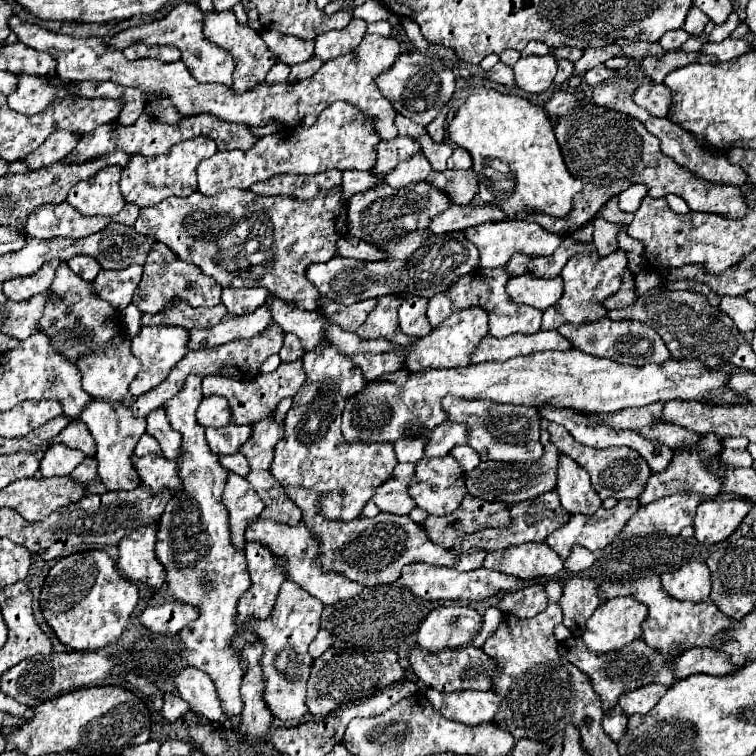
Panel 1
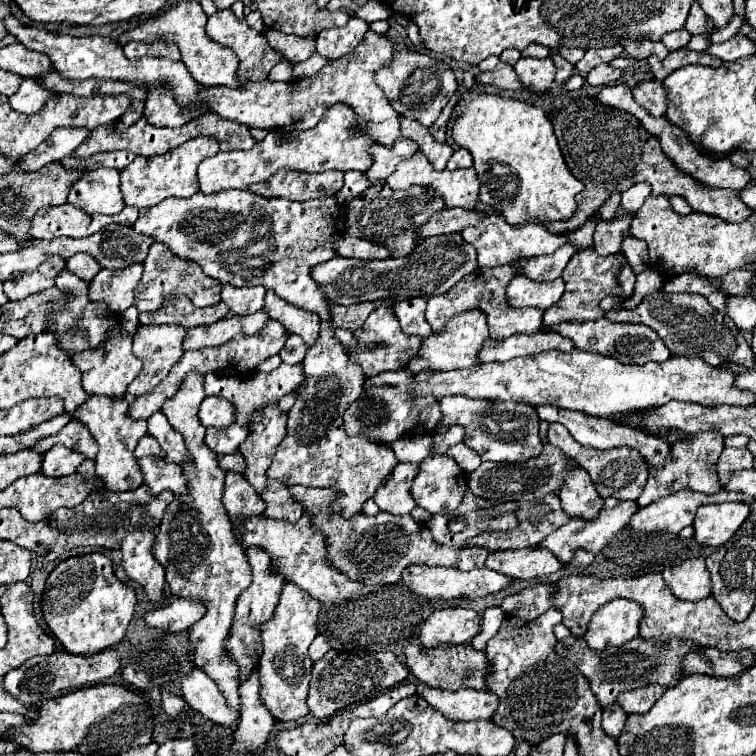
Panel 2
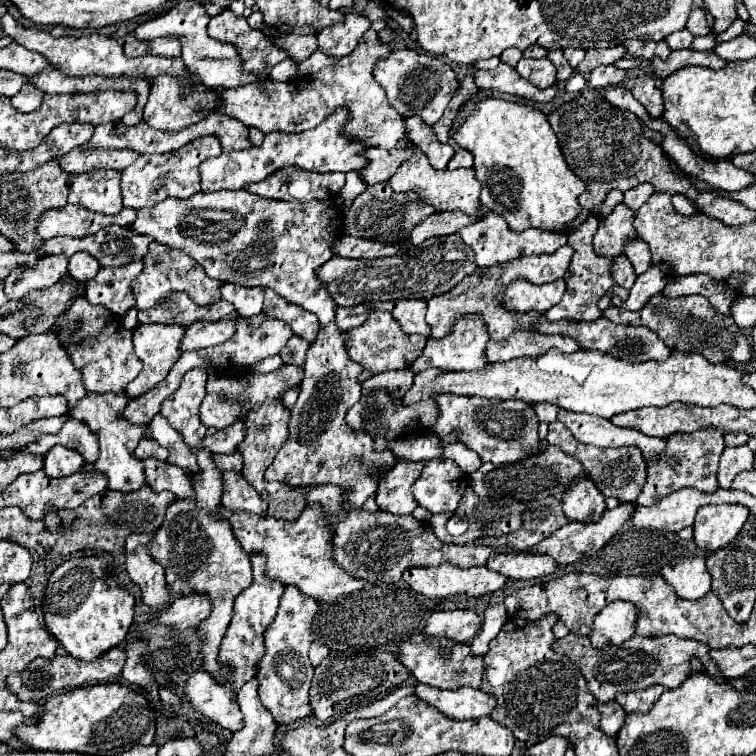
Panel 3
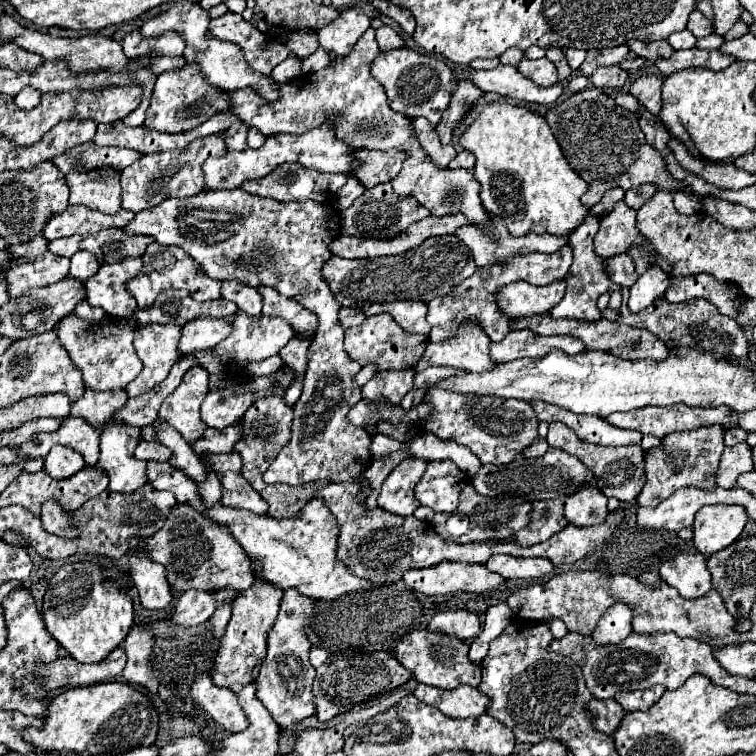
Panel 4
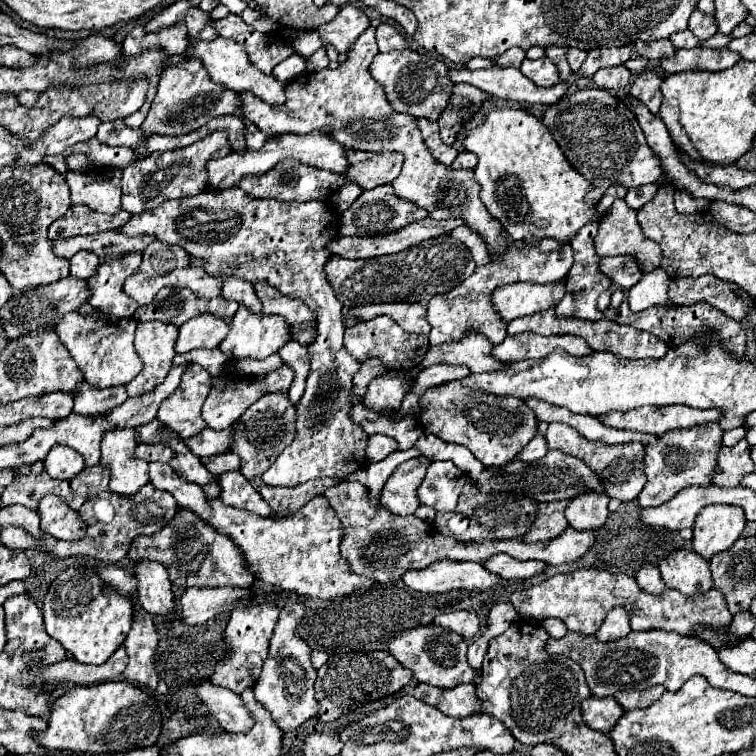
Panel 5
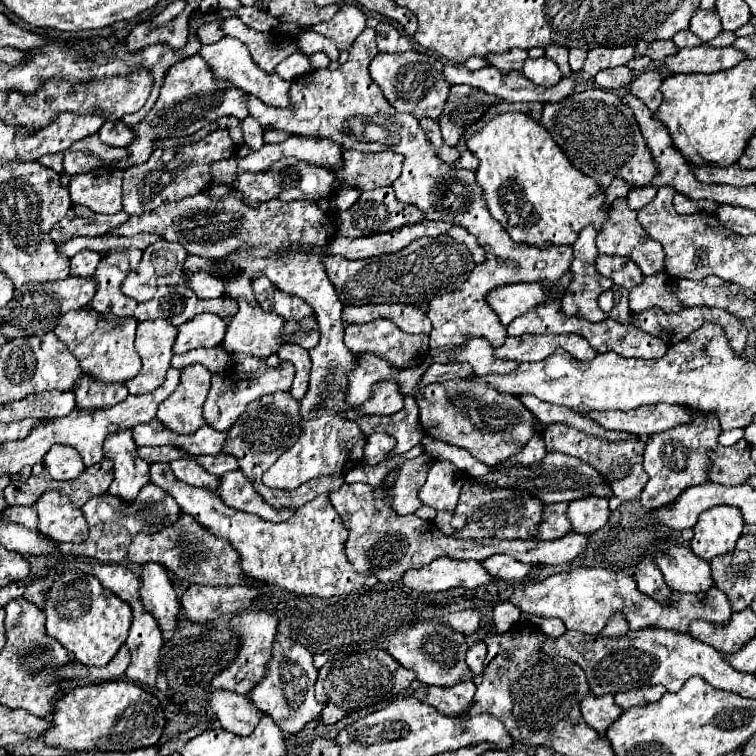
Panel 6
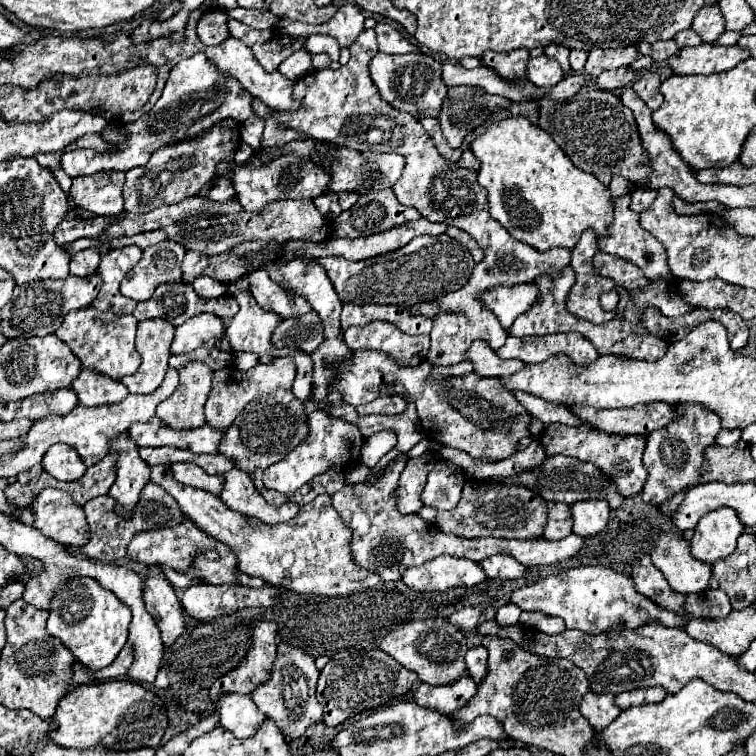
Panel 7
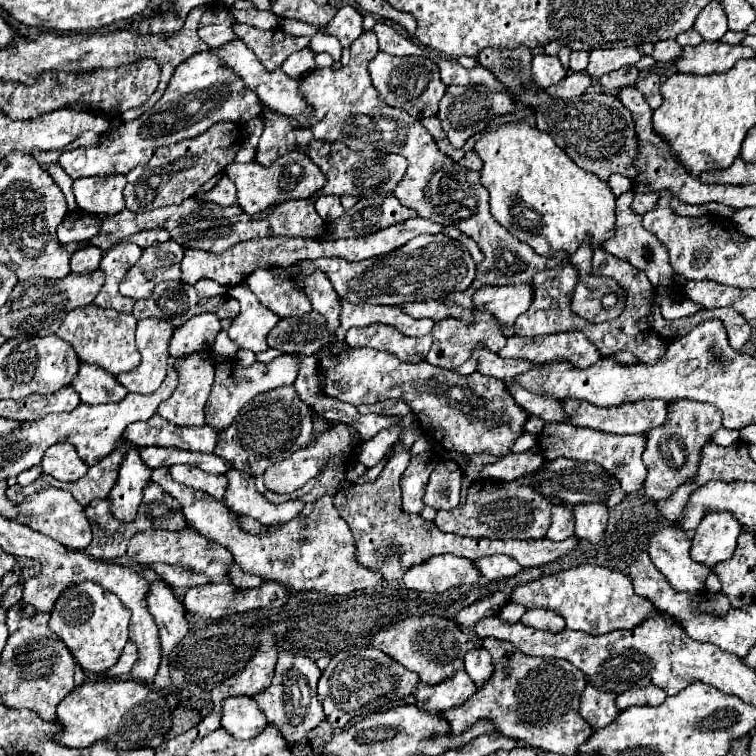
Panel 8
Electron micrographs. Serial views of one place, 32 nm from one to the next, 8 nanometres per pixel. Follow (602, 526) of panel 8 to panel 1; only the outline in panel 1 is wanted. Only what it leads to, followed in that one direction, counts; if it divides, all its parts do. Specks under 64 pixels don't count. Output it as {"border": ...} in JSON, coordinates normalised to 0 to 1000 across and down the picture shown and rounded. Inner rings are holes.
{"border":[[[743,603],[741,611],[741,632],[735,646],[743,672],[751,680],[772,680],[783,683],[796,669],[794,656],[786,651],[780,640],[780,630],[772,619],[767,619],[757,606]]]}

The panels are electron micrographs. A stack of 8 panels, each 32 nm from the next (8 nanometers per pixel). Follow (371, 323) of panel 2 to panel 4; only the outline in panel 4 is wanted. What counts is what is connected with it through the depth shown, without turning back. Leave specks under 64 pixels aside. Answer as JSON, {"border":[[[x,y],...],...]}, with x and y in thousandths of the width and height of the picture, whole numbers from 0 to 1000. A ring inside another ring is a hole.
{"border":[[[497,415],[495,421],[484,421],[479,429],[460,434],[455,447],[455,460],[474,481],[495,479],[500,489],[540,489],[553,481],[563,463],[566,447],[556,442],[537,442],[516,415]]]}

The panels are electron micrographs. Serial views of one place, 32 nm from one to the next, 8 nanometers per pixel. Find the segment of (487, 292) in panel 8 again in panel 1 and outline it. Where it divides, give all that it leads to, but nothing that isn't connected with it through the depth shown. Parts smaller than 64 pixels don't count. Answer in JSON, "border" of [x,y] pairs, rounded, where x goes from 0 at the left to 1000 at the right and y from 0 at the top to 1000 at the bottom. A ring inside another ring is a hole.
{"border":[[[698,362],[675,368],[669,386],[675,389],[675,397],[683,402],[696,402],[712,410],[722,410],[725,405],[733,405],[743,392],[746,376],[743,368],[733,370],[712,370],[701,368]]]}

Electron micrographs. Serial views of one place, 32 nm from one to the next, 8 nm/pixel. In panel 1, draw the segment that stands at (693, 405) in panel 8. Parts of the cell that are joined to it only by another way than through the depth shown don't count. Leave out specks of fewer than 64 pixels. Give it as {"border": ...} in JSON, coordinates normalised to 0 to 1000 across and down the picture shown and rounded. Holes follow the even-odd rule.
{"border":[[[929,574],[926,582],[915,593],[907,593],[907,595],[894,593],[892,603],[889,603],[889,608],[884,614],[884,619],[860,630],[860,635],[857,635],[849,656],[844,659],[844,664],[849,669],[854,669],[854,667],[860,667],[860,664],[865,664],[870,659],[881,659],[881,656],[889,656],[894,651],[921,651],[921,653],[929,653],[929,656],[937,656],[937,659],[947,656],[952,651],[955,640],[952,640],[950,630],[942,627],[934,619],[934,614],[923,606],[923,601],[926,598],[929,601],[952,601],[952,595],[955,595],[955,579],[950,579],[947,574]]]}

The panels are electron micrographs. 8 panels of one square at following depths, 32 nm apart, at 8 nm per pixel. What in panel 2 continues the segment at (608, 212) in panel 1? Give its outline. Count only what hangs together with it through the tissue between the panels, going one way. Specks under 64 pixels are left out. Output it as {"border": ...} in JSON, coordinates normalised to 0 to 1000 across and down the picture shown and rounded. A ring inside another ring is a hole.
{"border":[[[817,254],[807,257],[807,262],[788,278],[788,283],[791,283],[794,288],[799,288],[799,291],[812,288],[812,280],[815,280],[815,275],[820,272],[820,265],[823,265],[823,257],[817,257]]]}

